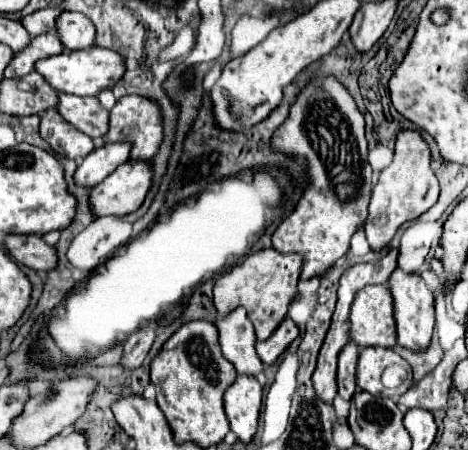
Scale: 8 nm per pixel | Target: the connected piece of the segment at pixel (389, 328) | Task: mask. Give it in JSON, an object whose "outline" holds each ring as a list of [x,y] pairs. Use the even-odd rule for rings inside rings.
{"outline":[[[368,285],[356,293],[350,311],[350,337],[360,347],[396,345],[394,301],[388,285]]]}

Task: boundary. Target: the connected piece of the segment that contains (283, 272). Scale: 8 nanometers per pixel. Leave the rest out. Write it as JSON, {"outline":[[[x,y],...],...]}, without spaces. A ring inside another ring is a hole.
{"outline":[[[274,249],[258,251],[256,255],[250,255],[240,263],[238,267],[232,267],[230,273],[224,273],[216,285],[214,285],[214,307],[218,315],[228,315],[238,305],[246,309],[248,319],[252,321],[256,329],[258,341],[264,341],[272,335],[272,331],[284,321],[288,313],[288,305],[298,295],[298,277],[302,269],[302,255],[290,253],[280,255]]]}

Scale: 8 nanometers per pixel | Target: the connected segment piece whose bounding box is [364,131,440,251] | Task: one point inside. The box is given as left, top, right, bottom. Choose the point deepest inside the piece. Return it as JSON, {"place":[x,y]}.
{"place":[407,188]}

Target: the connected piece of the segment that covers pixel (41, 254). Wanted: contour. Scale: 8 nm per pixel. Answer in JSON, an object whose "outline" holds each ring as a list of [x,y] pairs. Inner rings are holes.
{"outline":[[[6,235],[6,247],[16,263],[36,271],[50,271],[58,265],[58,253],[38,235]]]}

